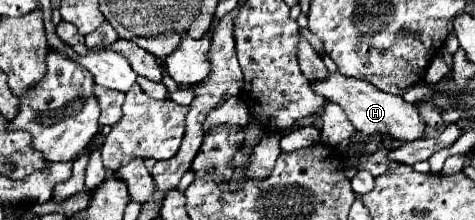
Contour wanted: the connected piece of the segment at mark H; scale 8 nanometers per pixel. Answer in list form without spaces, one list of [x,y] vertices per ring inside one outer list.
[[[334,72],[326,80],[314,82],[312,88],[316,94],[322,94],[326,100],[340,104],[344,108],[346,116],[350,118],[350,122],[356,126],[356,130],[360,130],[366,136],[386,134],[392,140],[402,140],[402,142],[414,142],[424,136],[426,122],[420,118],[416,104],[406,102],[402,96],[380,92],[366,80],[348,78],[348,76],[342,76],[340,72]]]

